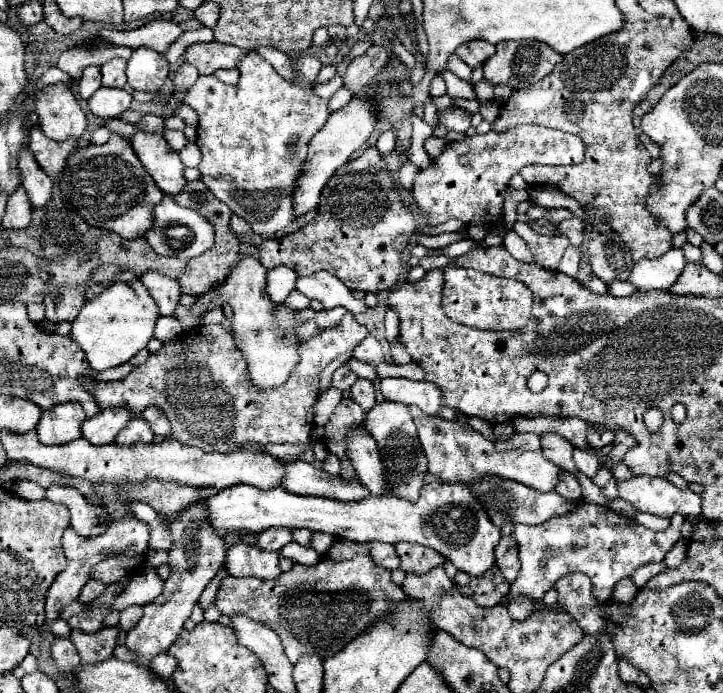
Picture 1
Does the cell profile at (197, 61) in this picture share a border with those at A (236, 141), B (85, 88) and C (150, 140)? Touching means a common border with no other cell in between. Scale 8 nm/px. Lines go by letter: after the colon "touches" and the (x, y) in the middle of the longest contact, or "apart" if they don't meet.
A: touches (240, 57)
B: apart
C: apart

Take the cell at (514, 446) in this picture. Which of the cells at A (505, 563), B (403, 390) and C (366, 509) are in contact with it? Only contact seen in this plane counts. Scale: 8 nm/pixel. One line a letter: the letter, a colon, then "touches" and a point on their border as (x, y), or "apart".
A: apart
B: touches (421, 410)
C: touches (453, 482)

